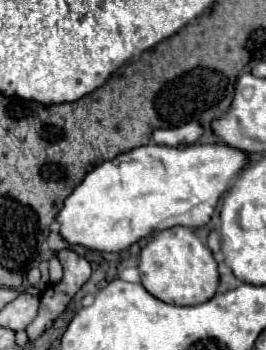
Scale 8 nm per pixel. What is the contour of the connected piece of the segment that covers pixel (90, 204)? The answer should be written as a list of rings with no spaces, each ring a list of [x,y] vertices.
[[[147,144],[133,148],[93,168],[71,192],[71,196],[65,198],[57,214],[57,222],[61,224],[59,234],[67,244],[79,244],[99,252],[121,252],[155,230],[167,230],[173,226],[201,228],[211,220],[217,200],[231,186],[233,178],[241,172],[245,162],[245,152],[221,144],[193,144],[183,148]]]

